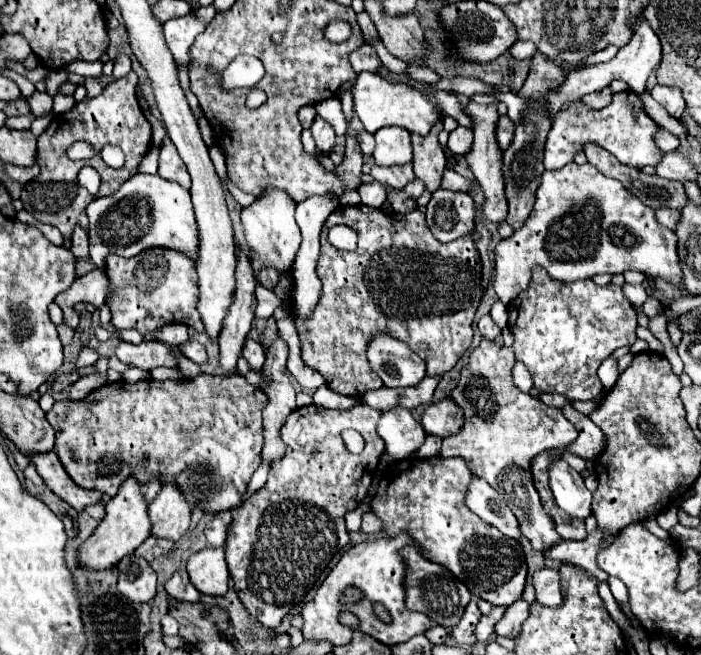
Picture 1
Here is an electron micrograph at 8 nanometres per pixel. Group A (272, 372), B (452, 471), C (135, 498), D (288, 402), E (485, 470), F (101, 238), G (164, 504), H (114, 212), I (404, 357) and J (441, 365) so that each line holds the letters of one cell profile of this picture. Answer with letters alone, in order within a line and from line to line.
A D
B
C
E
F H
G
I
J

